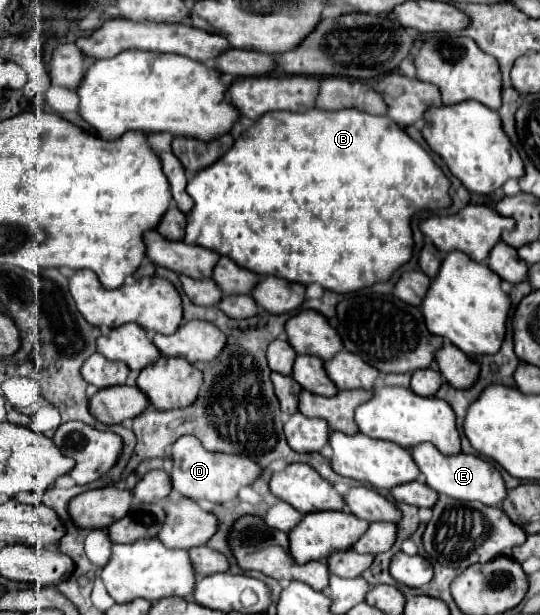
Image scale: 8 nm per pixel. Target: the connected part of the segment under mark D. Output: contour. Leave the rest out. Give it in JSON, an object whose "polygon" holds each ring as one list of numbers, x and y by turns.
{"polygon":[[194,435,180,437,172,445,170,457,172,457,172,469,170,469,172,489,190,499,206,499,212,503,232,501,232,499,236,499,240,487,250,485,260,475,260,467,254,461,250,461,248,457,206,451]]}

